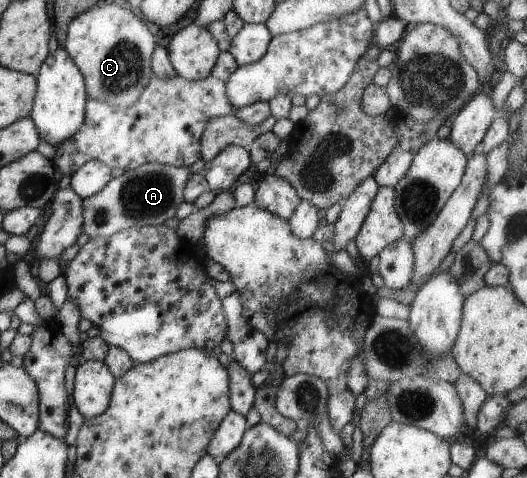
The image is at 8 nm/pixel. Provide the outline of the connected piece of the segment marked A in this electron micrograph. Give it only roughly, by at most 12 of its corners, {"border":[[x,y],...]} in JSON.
{"border":[[146,162],[82,199],[81,233],[162,225],[187,167]]}

